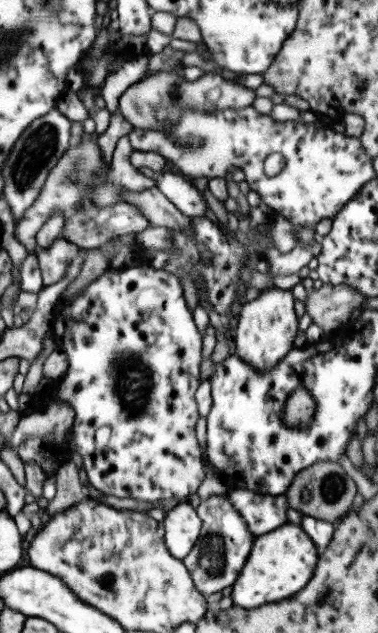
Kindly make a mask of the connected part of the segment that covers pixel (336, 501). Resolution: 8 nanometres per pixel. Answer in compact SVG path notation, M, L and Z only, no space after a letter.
M319 461L299 471L285 492L289 507L296 514L308 515L333 524L352 510L357 494L354 480L346 474L339 462L331 461Z

